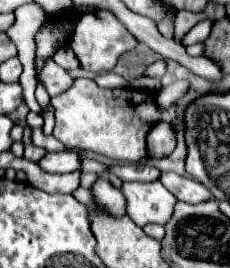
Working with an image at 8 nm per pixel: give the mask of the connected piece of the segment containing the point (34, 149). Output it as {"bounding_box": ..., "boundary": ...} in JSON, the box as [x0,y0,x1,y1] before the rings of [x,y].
{"bounding_box":[22,126,46,162],"boundary":[[[27,126],[23,132],[22,142],[24,145],[23,157],[32,162],[38,162],[46,154],[46,150],[41,147],[34,146],[31,141],[31,127]]]}

